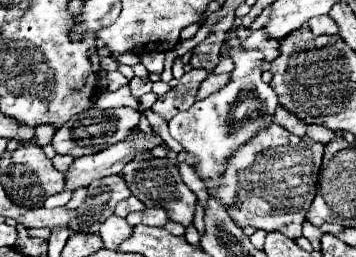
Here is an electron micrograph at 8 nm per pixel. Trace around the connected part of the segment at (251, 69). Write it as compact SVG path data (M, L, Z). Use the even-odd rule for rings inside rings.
M232 48L232 60L234 60L236 66L234 66L234 70L230 74L230 82L222 90L210 94L204 100L194 102L188 110L176 114L168 122L170 136L174 140L178 140L188 154L192 154L196 158L194 172L204 184L222 182L222 170L228 164L228 158L232 158L234 150L238 150L240 144L246 144L248 140L252 140L252 136L256 132L260 132L262 128L270 126L272 120L274 120L272 118L274 110L278 108L278 98L276 98L274 90L260 80L262 70L260 70L258 62L264 60L264 56L260 52L256 52L256 50ZM246 92L250 92L252 96L256 96L260 100L260 108L256 108L256 114L254 114L254 124L244 122L244 120L236 122L232 118L232 108L238 104L240 96L246 94Z

